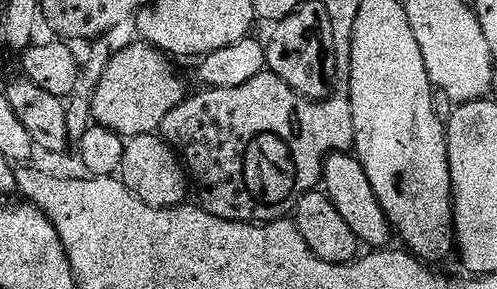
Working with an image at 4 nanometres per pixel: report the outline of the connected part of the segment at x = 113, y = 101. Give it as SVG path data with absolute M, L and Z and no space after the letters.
M136 40L133 46L124 46L120 51L117 49L111 55L101 83L94 92L91 121L97 126L105 126L125 140L143 134L156 134L162 120L166 120L168 113L183 104L190 94L175 64L163 50L143 40Z

